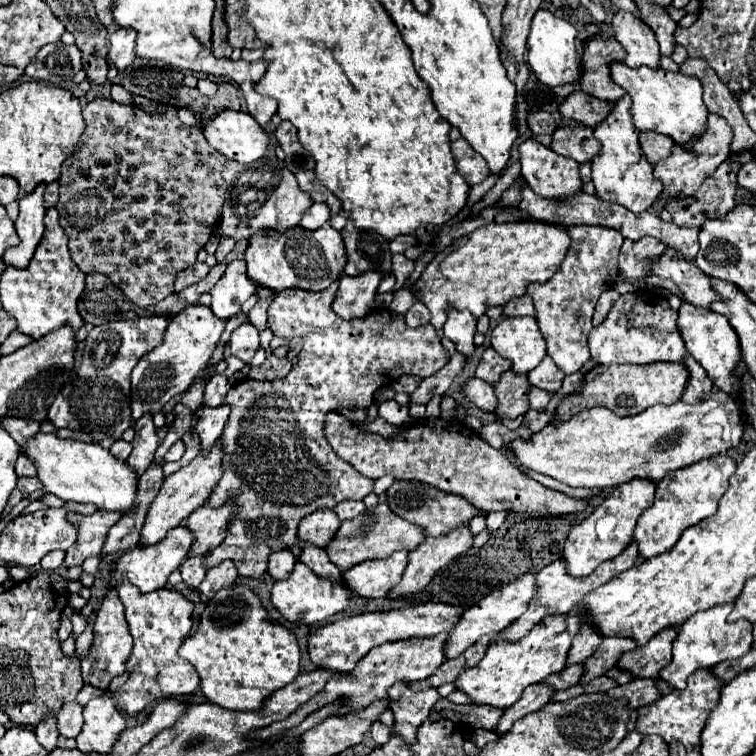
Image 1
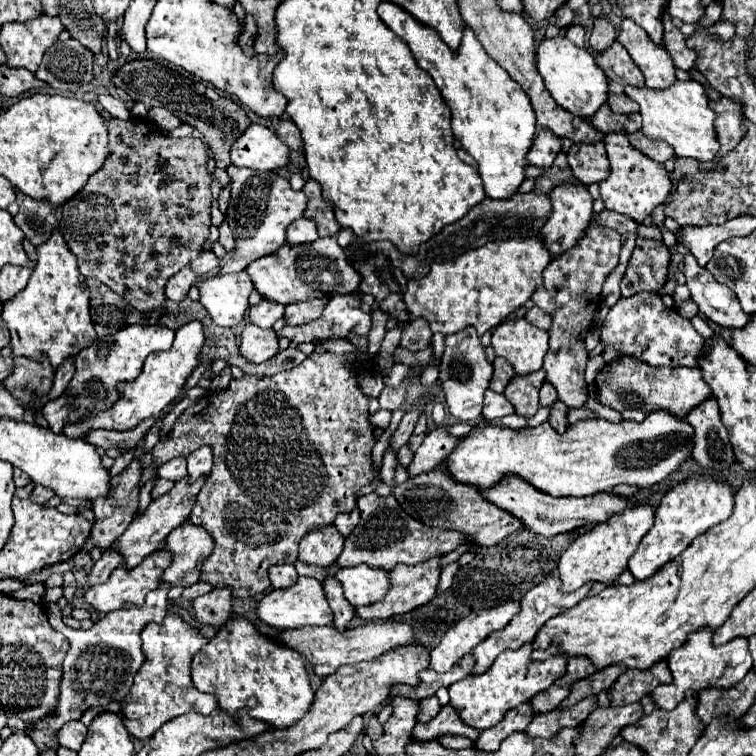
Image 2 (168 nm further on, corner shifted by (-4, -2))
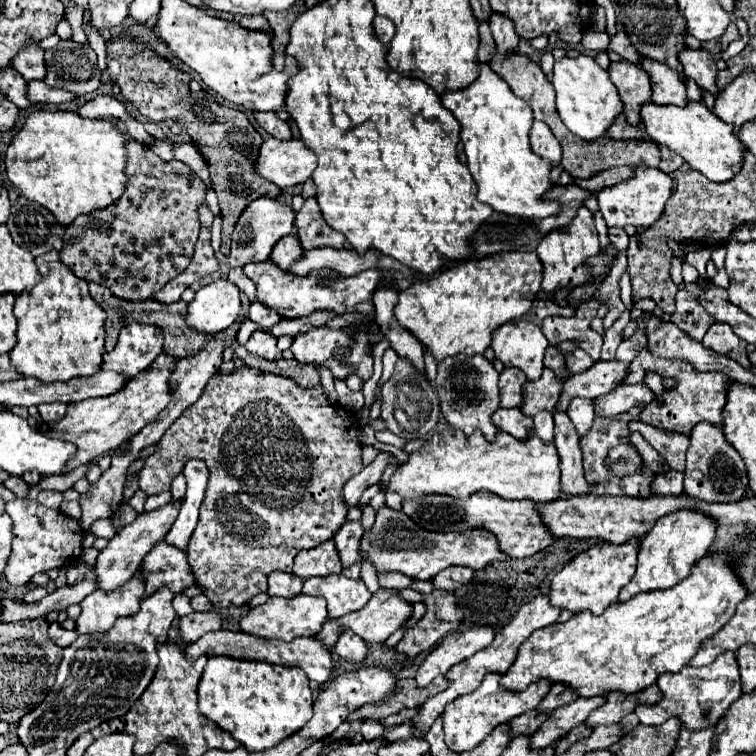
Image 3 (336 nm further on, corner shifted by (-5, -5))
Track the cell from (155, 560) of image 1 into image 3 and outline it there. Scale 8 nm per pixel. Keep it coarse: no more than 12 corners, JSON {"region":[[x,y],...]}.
{"region":[[136,573],[110,593],[80,603],[78,633],[108,631],[118,617],[138,613],[144,577]]}

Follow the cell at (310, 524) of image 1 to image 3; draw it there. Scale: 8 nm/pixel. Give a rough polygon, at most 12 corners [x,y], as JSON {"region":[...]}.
{"region":[[330,539],[300,551],[292,573],[302,579],[340,573],[342,561]]}

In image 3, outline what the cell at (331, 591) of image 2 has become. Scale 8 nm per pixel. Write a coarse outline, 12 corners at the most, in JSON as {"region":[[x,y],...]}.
{"region":[[344,629],[334,645],[342,659],[358,663],[366,657],[364,639]]}

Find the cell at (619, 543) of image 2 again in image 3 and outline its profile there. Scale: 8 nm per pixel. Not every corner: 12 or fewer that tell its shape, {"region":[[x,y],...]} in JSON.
{"region":[[640,537],[596,543],[550,583],[550,603],[600,615],[632,579]]}

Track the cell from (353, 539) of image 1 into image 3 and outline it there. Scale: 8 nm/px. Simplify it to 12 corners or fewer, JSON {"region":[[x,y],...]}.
{"region":[[388,505],[360,543],[376,573],[430,581],[504,555],[486,529],[434,533]]}

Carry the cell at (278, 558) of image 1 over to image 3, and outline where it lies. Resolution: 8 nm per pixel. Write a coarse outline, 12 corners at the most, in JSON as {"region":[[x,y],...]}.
{"region":[[274,571],[268,577],[268,595],[292,597],[302,591],[294,573]]}

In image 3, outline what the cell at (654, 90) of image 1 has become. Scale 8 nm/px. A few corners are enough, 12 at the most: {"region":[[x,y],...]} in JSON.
{"region":[[704,101],[642,105],[652,141],[712,181],[746,149]]}

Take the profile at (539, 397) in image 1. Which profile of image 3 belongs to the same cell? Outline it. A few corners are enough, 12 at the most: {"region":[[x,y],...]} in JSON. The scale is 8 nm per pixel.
{"region":[[554,413],[564,497],[588,493],[578,431]]}

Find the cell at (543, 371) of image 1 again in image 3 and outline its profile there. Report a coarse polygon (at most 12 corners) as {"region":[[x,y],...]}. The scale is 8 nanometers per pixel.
{"region":[[550,411],[534,415],[534,429],[540,439],[552,443],[554,419]]}

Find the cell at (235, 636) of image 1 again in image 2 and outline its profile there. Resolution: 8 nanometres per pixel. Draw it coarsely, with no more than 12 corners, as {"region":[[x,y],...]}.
{"region":[[229,620],[193,658],[195,688],[269,730],[313,704],[305,658]]}

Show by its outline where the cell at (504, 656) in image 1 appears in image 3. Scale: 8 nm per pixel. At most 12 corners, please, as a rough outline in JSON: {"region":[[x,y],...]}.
{"region":[[488,673],[444,709],[444,741],[472,751],[496,725],[536,709],[552,685],[524,691]]}

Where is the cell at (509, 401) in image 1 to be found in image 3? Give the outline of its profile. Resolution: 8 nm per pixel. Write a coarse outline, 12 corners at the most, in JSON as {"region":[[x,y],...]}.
{"region":[[544,369],[522,393],[522,413],[534,417],[552,411],[562,381]]}

